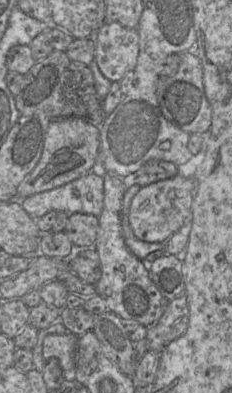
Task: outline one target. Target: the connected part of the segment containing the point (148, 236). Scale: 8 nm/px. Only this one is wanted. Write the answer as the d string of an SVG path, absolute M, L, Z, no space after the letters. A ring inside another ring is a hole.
M176 176L142 187L133 197L129 223L133 234L144 242L167 242L187 220L192 222L192 203L198 189L195 177Z

